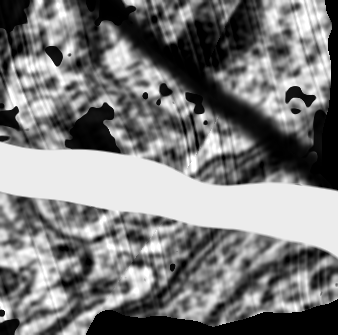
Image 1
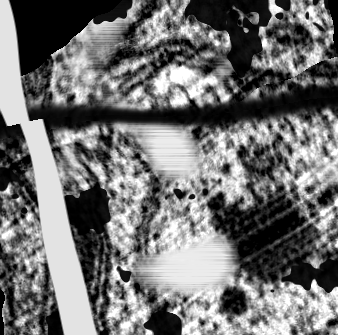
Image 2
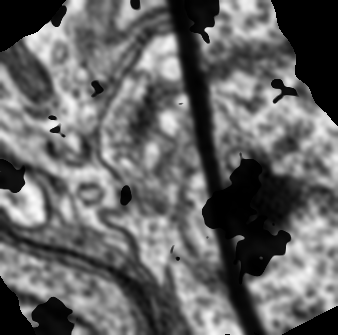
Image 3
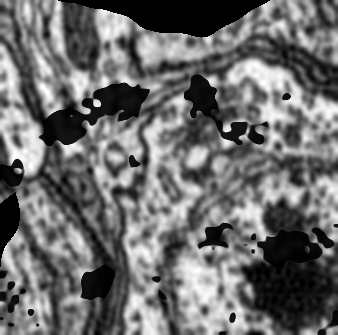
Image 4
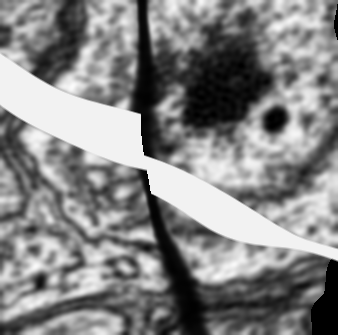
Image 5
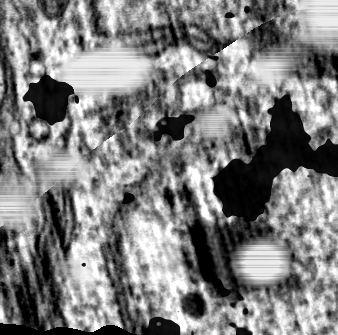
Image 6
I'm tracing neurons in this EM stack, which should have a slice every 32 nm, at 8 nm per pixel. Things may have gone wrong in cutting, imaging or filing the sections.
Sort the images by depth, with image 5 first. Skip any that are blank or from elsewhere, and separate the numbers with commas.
5, 6, 4, 2, 3, 1

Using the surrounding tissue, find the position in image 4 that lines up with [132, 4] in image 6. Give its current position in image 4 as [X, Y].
[164, 45]

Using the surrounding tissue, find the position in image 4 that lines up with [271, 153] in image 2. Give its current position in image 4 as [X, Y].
[302, 215]

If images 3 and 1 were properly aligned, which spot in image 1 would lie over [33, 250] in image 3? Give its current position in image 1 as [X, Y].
[173, 291]

